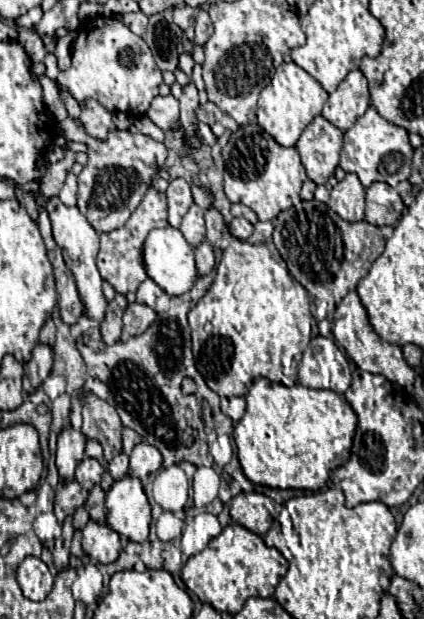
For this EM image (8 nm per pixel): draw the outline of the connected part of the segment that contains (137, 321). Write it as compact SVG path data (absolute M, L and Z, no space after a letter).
M131 303L125 309L125 315L123 315L123 331L125 331L125 335L135 337L135 335L145 333L145 329L155 321L155 317L157 317L157 313L151 307Z

